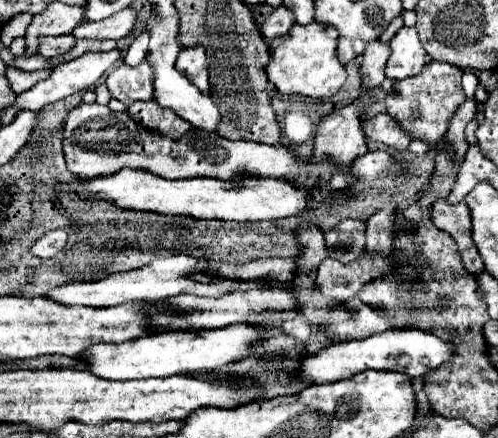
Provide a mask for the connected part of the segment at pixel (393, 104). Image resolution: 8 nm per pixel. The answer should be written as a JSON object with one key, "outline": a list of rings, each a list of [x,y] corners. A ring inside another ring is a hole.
{"outline":[[[441,61],[425,63],[419,75],[393,83],[393,87],[385,95],[387,113],[411,139],[427,141],[431,145],[429,151],[433,151],[447,131],[447,121],[451,113],[455,113],[455,109],[467,99],[461,89],[461,75],[463,71],[455,69],[455,65],[447,65]]]}

